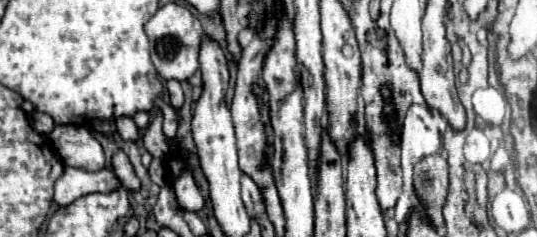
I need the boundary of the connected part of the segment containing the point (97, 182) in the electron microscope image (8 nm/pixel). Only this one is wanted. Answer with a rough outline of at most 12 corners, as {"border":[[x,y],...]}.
{"border":[[65,167],[55,203],[111,193],[121,181],[111,169],[91,173]]}

